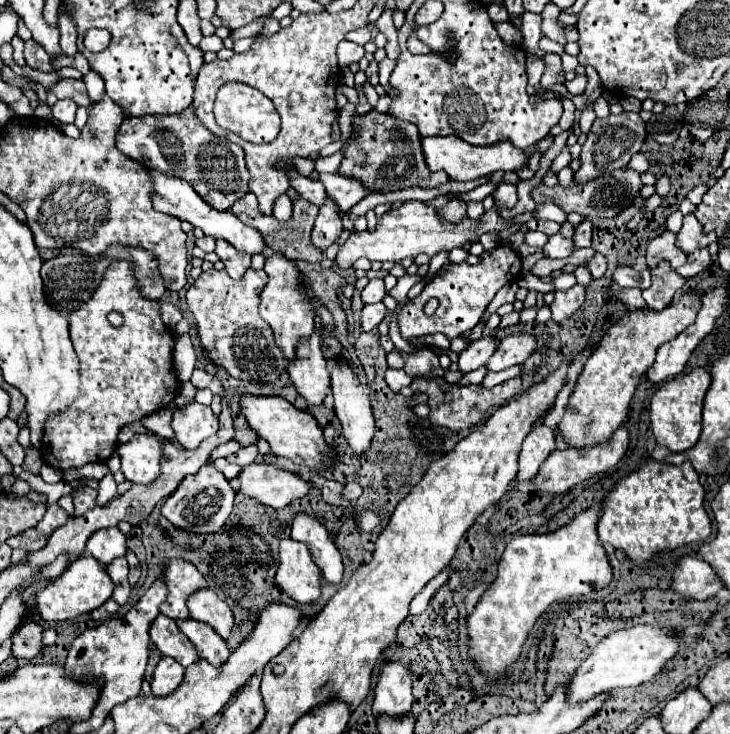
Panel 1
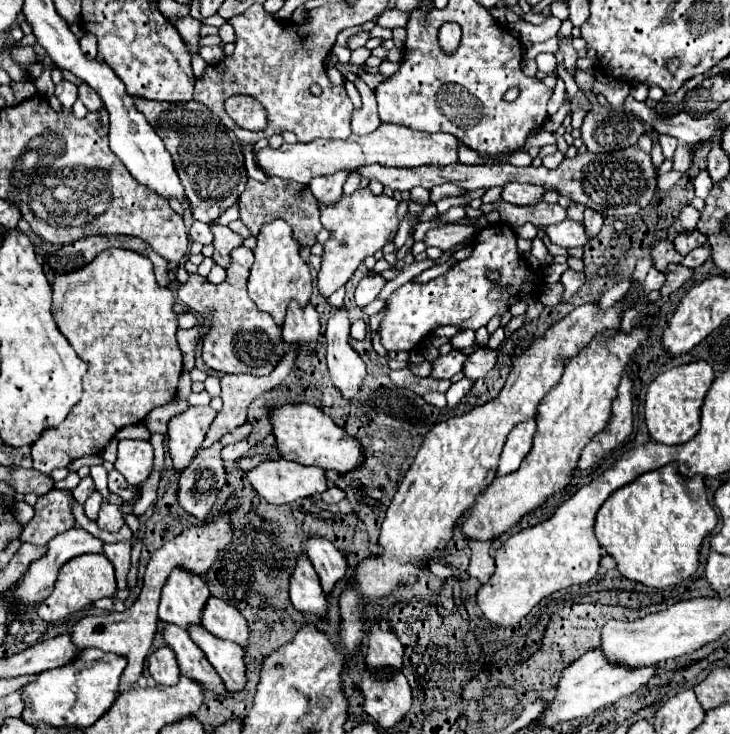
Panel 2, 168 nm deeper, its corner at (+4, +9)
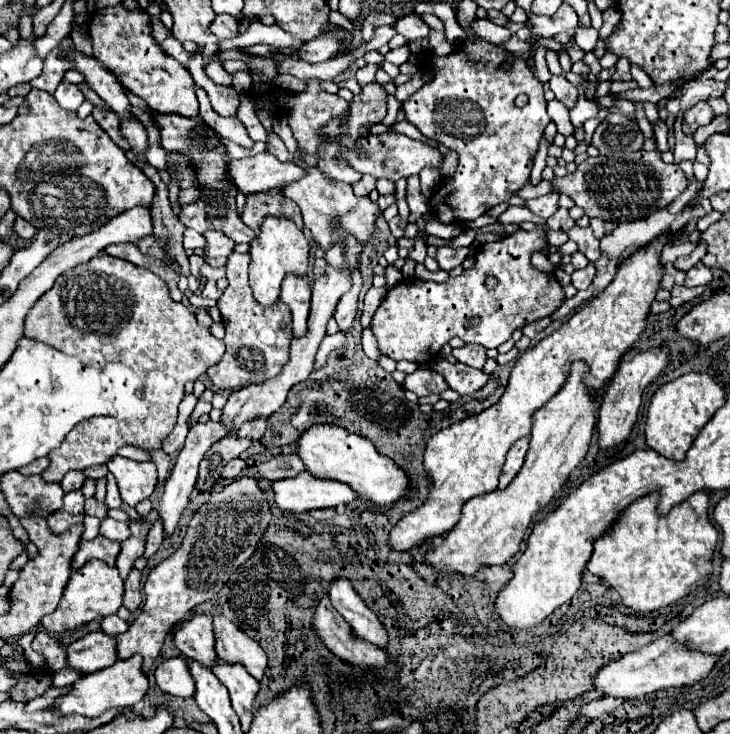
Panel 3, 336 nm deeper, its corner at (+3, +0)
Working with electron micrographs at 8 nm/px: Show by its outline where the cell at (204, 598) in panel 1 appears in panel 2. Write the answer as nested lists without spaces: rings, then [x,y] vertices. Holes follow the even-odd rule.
[[[212,596],[208,600],[204,608],[204,616],[202,616],[202,626],[216,638],[236,642],[242,648],[248,646],[250,628],[248,628],[246,618],[236,608],[222,602],[220,598]]]

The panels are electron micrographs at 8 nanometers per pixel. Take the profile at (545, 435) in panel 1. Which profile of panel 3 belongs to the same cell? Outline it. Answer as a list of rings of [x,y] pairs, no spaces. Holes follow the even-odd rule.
[[[521,437],[517,443],[513,443],[513,449],[509,449],[507,461],[505,461],[501,477],[499,477],[499,489],[505,489],[513,481],[513,477],[519,473],[519,469],[523,467],[527,449],[529,449],[529,437]]]

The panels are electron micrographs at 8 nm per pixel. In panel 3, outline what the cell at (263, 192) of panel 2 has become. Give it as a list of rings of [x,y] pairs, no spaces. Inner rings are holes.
[[[281,189],[247,195],[247,203],[245,203],[245,209],[241,215],[241,221],[247,227],[259,229],[261,223],[265,221],[265,217],[269,217],[269,215],[291,219],[299,229],[303,229],[301,209],[297,209],[297,205],[293,201],[289,201],[289,197],[285,197],[281,193]]]

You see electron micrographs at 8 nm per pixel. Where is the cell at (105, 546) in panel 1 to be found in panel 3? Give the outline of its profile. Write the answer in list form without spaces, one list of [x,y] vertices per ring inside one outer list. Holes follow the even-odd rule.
[[[105,517],[101,521],[101,535],[111,541],[125,541],[129,537],[129,525],[123,521],[115,521],[111,517]]]

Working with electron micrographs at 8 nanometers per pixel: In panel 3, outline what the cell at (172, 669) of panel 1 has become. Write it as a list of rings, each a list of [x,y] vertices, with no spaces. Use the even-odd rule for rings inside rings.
[[[181,657],[163,659],[155,669],[155,681],[163,693],[177,697],[193,695],[193,677],[189,673],[185,659]]]

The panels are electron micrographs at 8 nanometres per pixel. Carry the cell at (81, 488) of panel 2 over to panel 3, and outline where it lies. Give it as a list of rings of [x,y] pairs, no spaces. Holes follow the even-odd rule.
[[[89,497],[89,499],[85,499],[85,513],[103,519],[107,515],[107,505],[101,503],[101,501],[97,501],[95,497]]]

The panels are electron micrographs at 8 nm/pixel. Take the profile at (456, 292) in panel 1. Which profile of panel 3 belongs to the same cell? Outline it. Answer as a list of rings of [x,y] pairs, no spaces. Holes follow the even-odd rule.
[[[519,229],[499,241],[481,245],[475,255],[475,265],[465,269],[459,277],[451,277],[445,283],[421,279],[401,281],[387,293],[371,321],[379,351],[395,361],[427,361],[453,337],[461,337],[465,343],[477,343],[487,349],[499,347],[515,329],[551,315],[565,299],[559,281],[537,271],[529,263],[531,251],[545,249],[547,241],[543,229],[531,233]],[[487,275],[497,277],[499,285],[495,291],[487,291],[483,287],[483,279]]]

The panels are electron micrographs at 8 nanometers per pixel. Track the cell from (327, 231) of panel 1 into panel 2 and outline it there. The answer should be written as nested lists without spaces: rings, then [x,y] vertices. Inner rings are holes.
[[[340,170],[332,176],[318,176],[318,178],[312,178],[308,188],[312,190],[312,194],[316,196],[316,200],[320,204],[332,204],[332,200],[340,200],[342,196],[342,186],[348,178],[348,170]]]

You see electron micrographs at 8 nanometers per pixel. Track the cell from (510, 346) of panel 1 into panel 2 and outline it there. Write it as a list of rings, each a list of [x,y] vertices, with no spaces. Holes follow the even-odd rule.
[[[478,348],[474,354],[470,354],[464,362],[464,376],[470,378],[470,380],[478,380],[482,376],[486,376],[494,364],[496,364],[496,358],[498,358],[498,352],[496,350],[488,350],[488,348]]]

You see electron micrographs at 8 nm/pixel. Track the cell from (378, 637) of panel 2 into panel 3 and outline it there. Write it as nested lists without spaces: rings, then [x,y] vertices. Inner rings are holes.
[[[339,577],[337,581],[329,583],[329,597],[333,607],[341,613],[341,617],[349,623],[351,633],[357,639],[363,639],[367,643],[373,643],[381,647],[383,651],[387,649],[387,629],[379,621],[379,617],[365,605],[361,595],[353,589],[353,583],[345,577]]]

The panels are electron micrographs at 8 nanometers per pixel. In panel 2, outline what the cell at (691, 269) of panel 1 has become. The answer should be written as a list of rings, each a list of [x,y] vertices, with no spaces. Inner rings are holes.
[[[700,246],[700,248],[694,248],[694,250],[692,250],[684,260],[682,260],[682,264],[684,264],[686,268],[698,268],[698,266],[702,266],[702,264],[706,262],[708,256],[710,256],[708,248]]]

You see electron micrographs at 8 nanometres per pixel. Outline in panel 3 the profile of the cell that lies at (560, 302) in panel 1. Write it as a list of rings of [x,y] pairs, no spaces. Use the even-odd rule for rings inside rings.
[[[589,263],[585,269],[577,269],[577,271],[571,275],[571,285],[573,285],[575,289],[587,289],[587,287],[591,285],[593,277],[595,277],[595,265]]]

